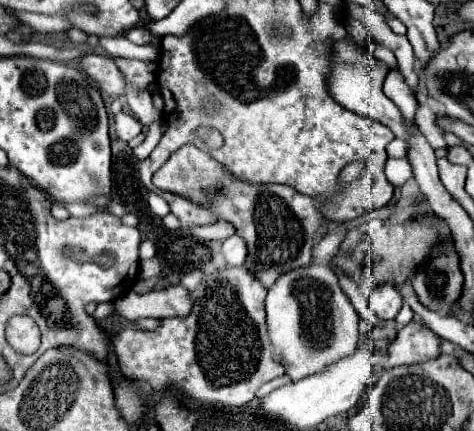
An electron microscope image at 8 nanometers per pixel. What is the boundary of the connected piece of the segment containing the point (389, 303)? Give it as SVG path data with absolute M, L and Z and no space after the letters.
M384 282L372 290L370 308L376 312L380 320L396 318L400 306L402 306L402 296L392 282Z

